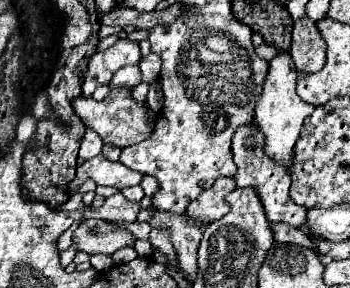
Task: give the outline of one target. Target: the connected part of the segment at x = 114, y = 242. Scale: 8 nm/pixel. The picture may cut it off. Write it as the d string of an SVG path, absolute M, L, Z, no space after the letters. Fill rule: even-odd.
M84 220L72 234L72 244L78 252L86 254L108 254L134 244L134 236L124 228L118 228L114 222L104 220Z

